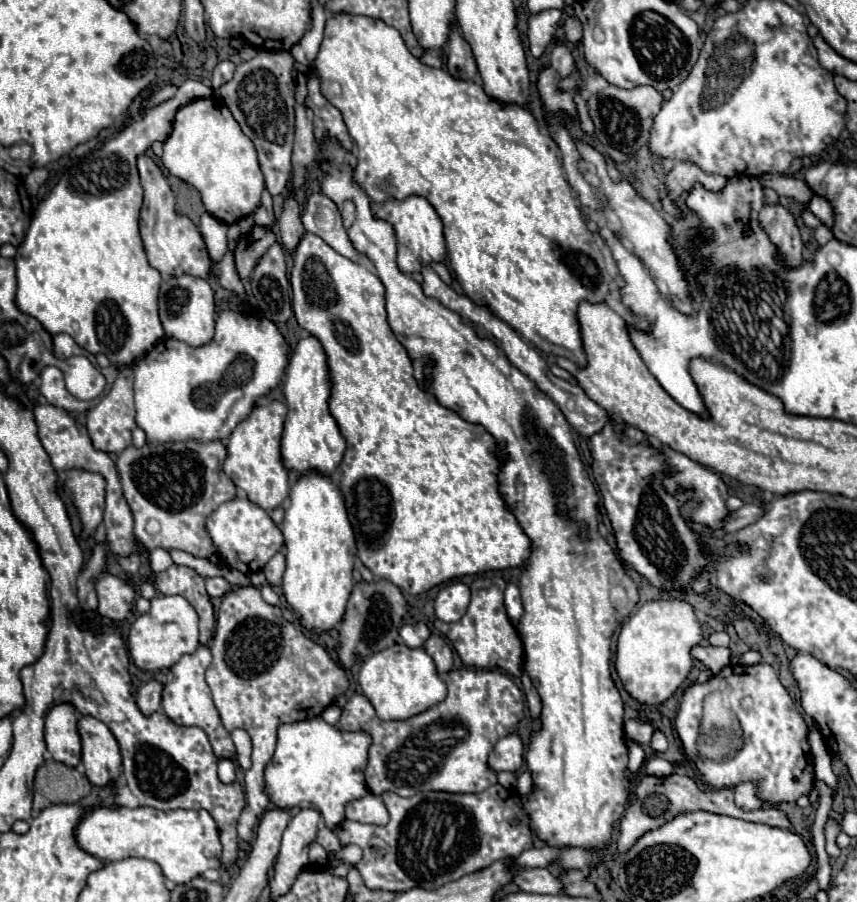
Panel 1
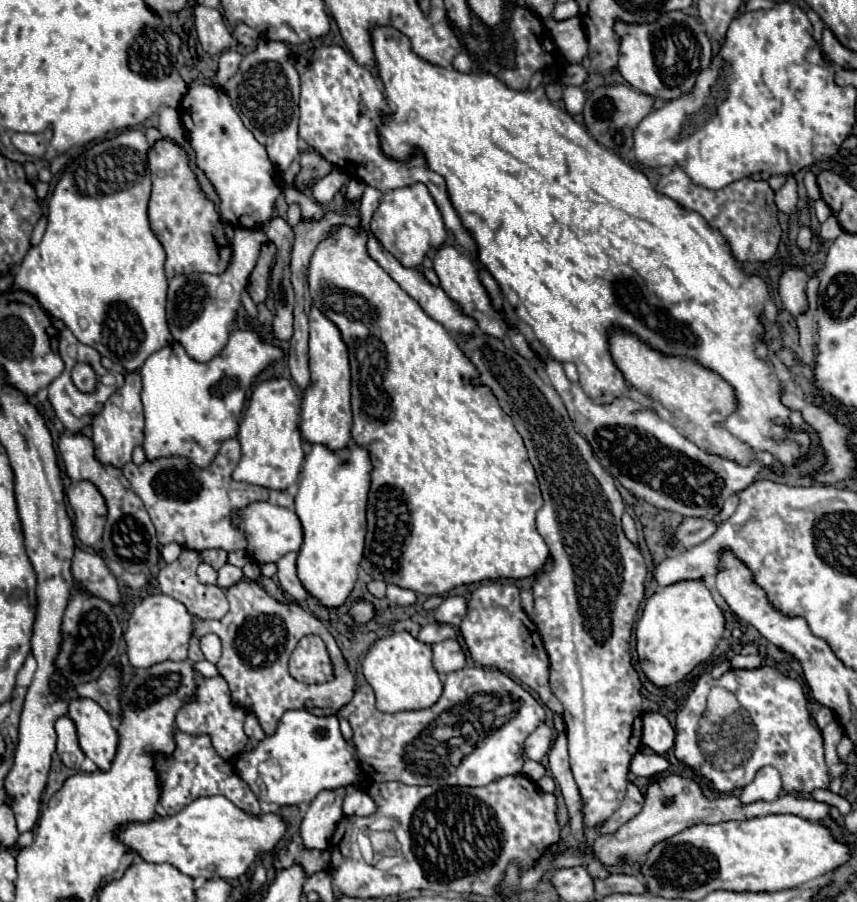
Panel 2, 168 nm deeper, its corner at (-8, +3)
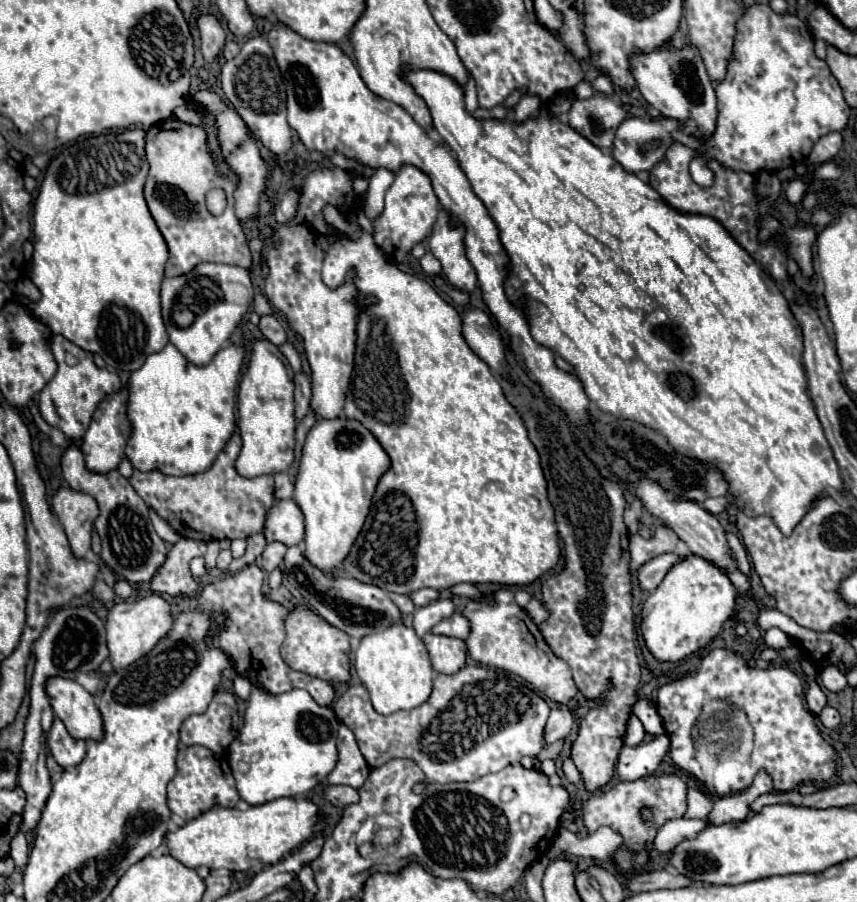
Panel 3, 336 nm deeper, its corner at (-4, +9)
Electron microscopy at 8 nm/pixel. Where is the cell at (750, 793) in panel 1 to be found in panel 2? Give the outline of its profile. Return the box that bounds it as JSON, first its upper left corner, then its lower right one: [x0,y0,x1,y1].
[739,766,781,804]

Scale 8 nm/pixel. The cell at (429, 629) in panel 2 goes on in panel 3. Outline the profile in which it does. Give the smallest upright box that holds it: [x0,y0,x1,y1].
[433,612,471,640]

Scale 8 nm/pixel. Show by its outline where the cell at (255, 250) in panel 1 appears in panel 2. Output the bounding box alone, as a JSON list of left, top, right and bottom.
[249,242,275,302]

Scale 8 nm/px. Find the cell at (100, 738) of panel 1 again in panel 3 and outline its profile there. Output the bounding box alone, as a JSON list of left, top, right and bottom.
[45,676,103,740]

